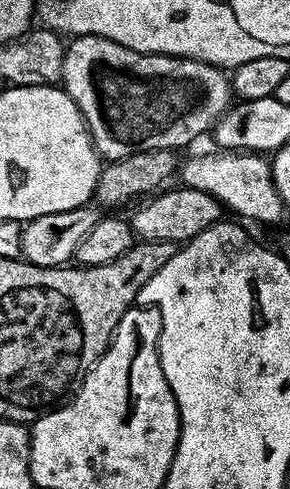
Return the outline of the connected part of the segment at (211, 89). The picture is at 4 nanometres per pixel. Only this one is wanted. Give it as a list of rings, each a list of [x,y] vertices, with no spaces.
[[[81,34],[67,43],[60,82],[70,100],[78,104],[92,145],[104,160],[125,158],[147,150],[176,150],[188,146],[195,138],[203,134],[205,137],[234,102],[232,83],[221,67],[193,58],[134,52],[114,40],[93,34]]]

